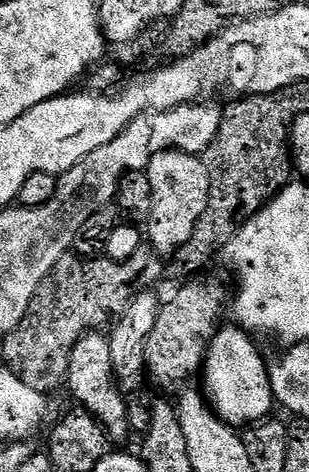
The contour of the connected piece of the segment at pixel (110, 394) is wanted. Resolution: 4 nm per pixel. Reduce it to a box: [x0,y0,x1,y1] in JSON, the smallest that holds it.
[67,332,130,443]

